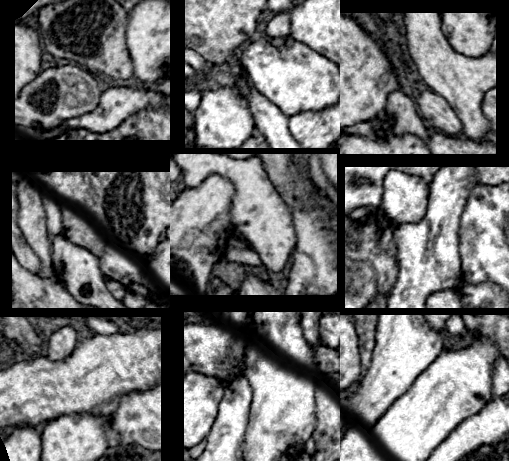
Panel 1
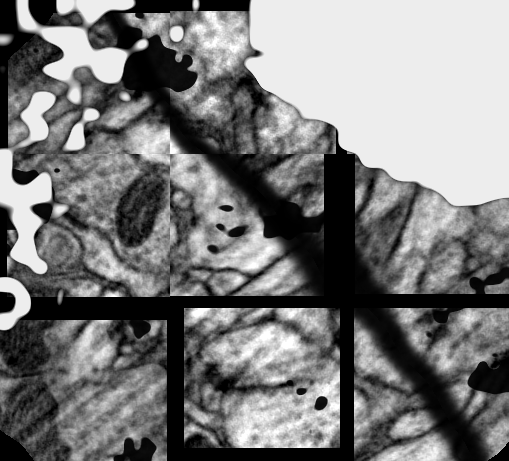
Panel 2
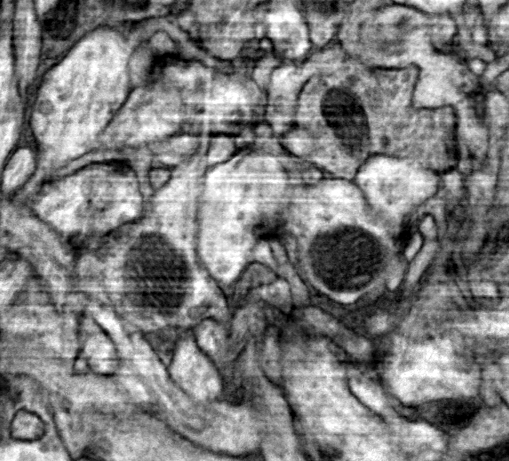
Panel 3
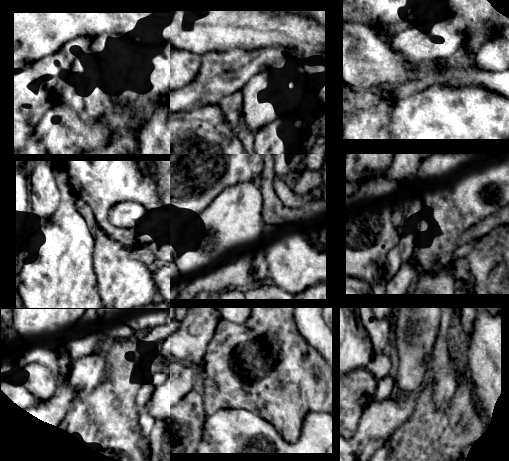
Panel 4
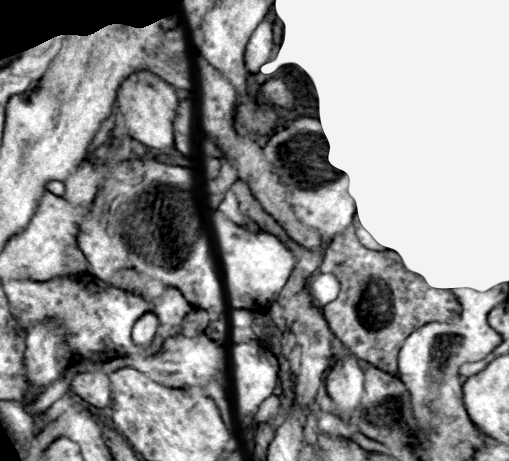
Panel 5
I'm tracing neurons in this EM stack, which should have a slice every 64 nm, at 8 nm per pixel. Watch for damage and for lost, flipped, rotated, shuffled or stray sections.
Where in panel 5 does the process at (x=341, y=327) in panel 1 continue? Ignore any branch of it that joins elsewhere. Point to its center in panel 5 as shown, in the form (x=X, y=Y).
(x=147, y=102)

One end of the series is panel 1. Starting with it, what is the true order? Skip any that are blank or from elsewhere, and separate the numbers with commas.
1, 2, 3, 4, 5

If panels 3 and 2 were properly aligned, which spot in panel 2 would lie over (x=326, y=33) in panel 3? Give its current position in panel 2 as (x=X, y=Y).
(x=87, y=285)

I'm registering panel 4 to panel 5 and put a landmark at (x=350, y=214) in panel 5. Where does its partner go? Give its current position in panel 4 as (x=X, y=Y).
(x=308, y=283)

